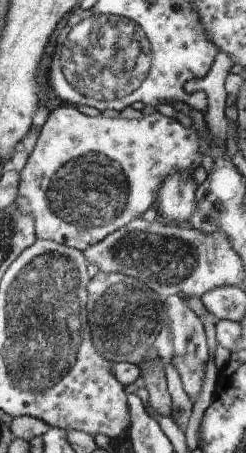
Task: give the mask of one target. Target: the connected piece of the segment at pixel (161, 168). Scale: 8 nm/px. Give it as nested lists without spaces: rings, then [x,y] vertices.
[[[63,104],[50,112],[40,130],[34,151],[21,171],[16,201],[25,214],[32,215],[36,220],[39,239],[51,239],[86,251],[153,208],[159,201],[161,185],[169,176],[178,170],[194,170],[201,164],[201,137],[206,144],[213,137],[208,134],[206,127],[199,134],[193,126],[185,128],[181,122],[160,113],[146,113],[141,120],[129,120],[121,116],[89,117],[81,114],[73,105]]]

